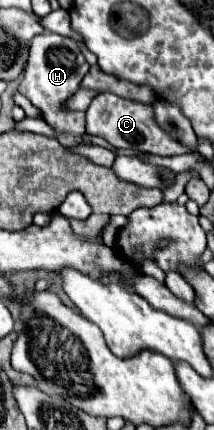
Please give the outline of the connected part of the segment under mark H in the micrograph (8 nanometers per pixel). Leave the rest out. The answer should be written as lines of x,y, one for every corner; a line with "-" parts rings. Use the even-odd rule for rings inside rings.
44,32
44,34
34,36
32,46
30,46
30,56
28,56
28,62
24,68
24,78
22,78
18,90
36,108
42,110
44,120
52,128
60,130
58,140
62,142
62,146
74,146
74,144
84,142
80,138
86,132
84,130
84,124
86,124
84,112
62,112
60,106
66,98
70,98
78,90
78,84
84,78
84,74
88,72
88,68
90,68
90,64
86,62
86,58
82,56
82,52
74,40
58,36
54,32

